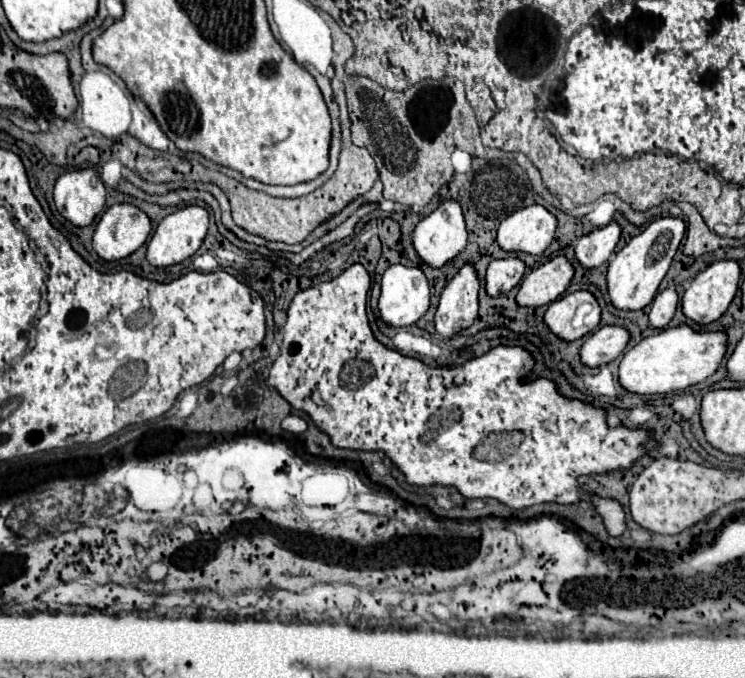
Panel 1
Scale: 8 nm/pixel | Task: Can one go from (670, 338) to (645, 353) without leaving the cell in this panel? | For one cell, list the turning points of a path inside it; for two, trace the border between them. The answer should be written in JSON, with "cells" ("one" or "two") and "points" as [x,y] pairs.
{"cells":"one","points":[[657,351]]}

